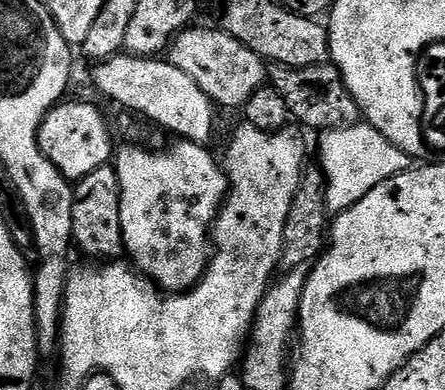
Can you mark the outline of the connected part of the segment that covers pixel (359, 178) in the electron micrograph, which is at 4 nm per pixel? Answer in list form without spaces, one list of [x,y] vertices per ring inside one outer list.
[[[366,121],[354,123],[351,127],[338,127],[332,131],[322,132],[319,139],[319,160],[318,166],[321,168],[324,177],[327,179],[327,210],[331,213],[338,213],[357,205],[365,193],[377,189],[381,181],[389,181],[389,177],[400,175],[402,171],[410,171],[413,167],[411,156],[406,155],[393,141],[381,137],[377,129],[373,129],[371,124]]]

